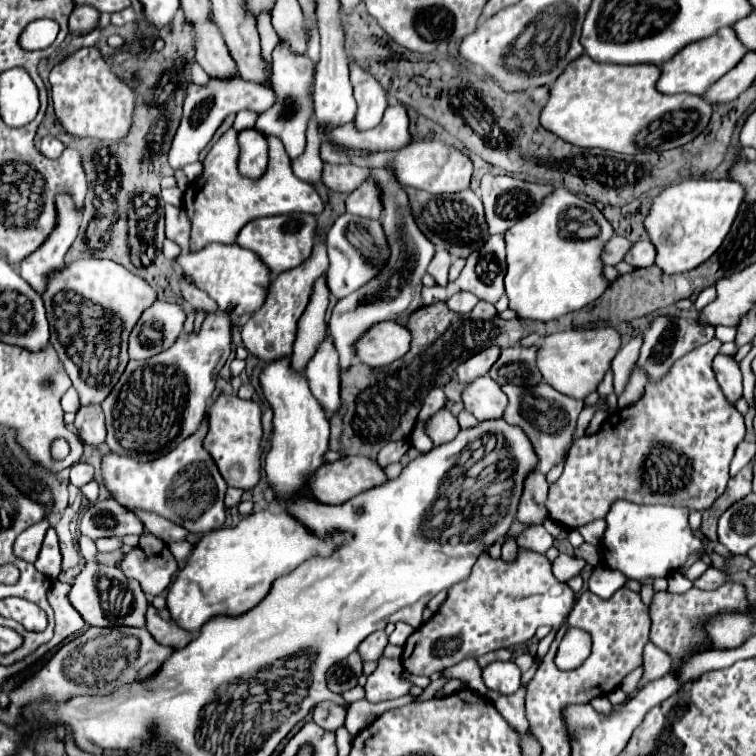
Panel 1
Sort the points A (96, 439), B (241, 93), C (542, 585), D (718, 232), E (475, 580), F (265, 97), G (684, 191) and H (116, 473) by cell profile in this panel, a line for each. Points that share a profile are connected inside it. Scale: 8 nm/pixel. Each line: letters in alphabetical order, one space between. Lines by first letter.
A
B F
C E
D G
H

